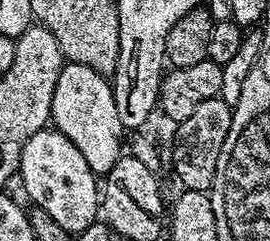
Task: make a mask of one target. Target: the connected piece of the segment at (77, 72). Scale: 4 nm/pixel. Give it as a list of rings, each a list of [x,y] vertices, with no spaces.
[[[65,62],[58,73],[58,85],[54,85],[51,126],[74,141],[78,153],[82,153],[86,165],[97,177],[106,177],[120,159],[120,138],[126,135],[122,121],[118,121],[118,109],[114,106],[111,82],[99,75],[90,65]]]

